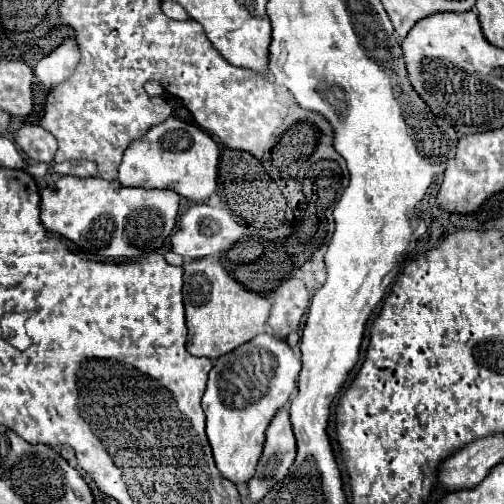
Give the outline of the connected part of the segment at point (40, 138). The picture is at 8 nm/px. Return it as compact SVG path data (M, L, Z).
M25 124L15 132L15 144L21 152L27 154L27 158L35 162L53 162L53 156L57 152L57 140L41 126L37 124Z

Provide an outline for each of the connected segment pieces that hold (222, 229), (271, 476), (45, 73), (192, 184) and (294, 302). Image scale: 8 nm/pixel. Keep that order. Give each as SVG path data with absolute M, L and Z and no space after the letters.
M195 204L179 218L179 226L171 236L171 246L173 246L171 250L187 258L203 258L203 256L227 252L241 236L243 236L243 228L233 220L229 210L213 208L207 204Z
M281 408L267 428L267 442L263 456L257 464L257 472L249 482L249 496L259 502L281 478L287 476L297 454L295 434L289 420L289 410Z
M75 38L63 40L61 46L57 46L49 56L37 62L35 66L35 76L41 80L45 90L51 90L53 86L65 82L69 78L79 62L79 46Z
M167 118L165 122L149 130L149 134L145 134L143 140L131 142L119 166L117 180L121 186L173 190L183 198L203 202L217 188L219 154L219 144L199 126L189 126L179 118Z
M297 278L285 280L271 296L269 326L273 328L273 334L285 340L291 332L299 330L307 306L309 306L309 292L305 284Z

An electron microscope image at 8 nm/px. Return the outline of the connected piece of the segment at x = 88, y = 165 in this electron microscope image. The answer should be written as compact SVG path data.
M63 162L53 164L53 170L61 176L79 176L79 178L97 176L97 166L93 166L93 162Z

